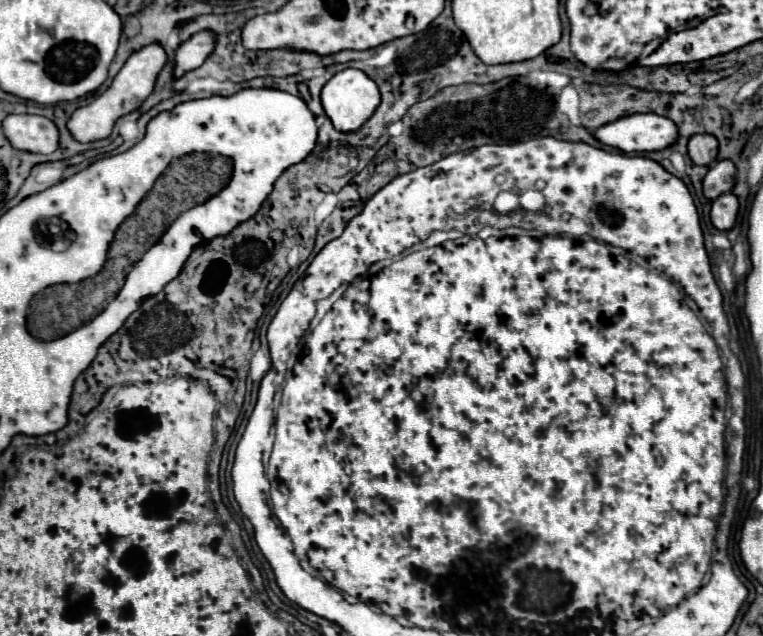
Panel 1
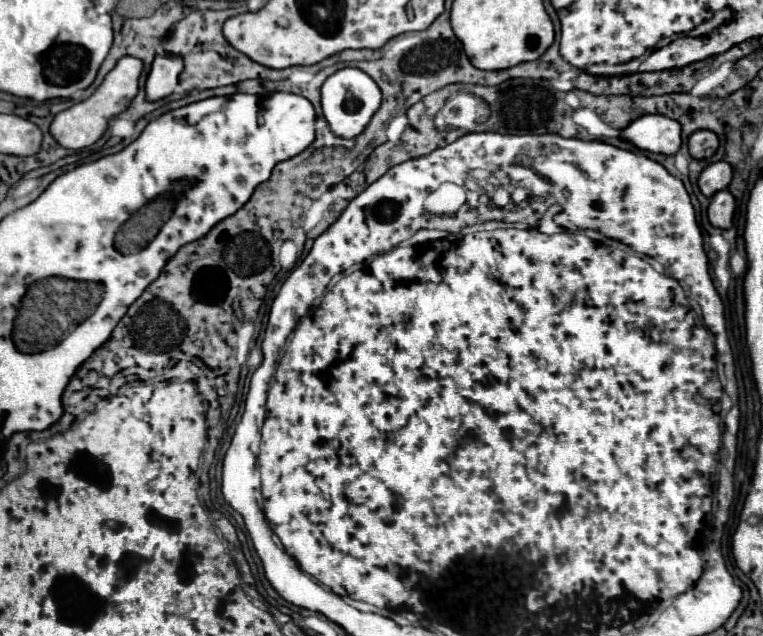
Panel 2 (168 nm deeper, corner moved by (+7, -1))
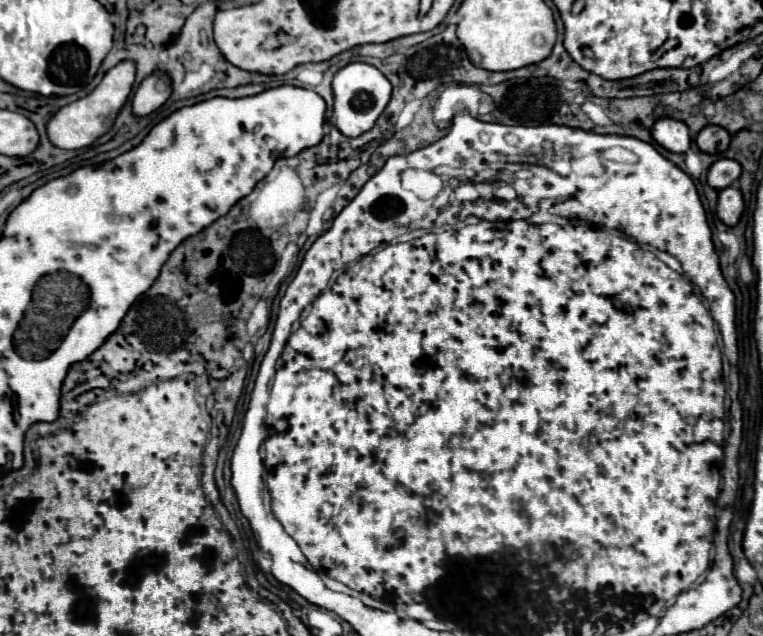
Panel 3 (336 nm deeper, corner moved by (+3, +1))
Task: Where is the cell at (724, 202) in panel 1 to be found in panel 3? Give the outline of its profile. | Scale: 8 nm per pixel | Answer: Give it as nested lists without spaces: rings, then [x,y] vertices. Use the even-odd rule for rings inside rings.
[[[735,187],[723,189],[719,193],[719,203],[717,203],[717,217],[725,223],[725,225],[737,225],[743,213],[743,197],[741,191]]]

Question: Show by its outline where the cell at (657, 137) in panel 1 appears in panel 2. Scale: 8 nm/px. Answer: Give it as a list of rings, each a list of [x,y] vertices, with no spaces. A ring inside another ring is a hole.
[[[643,115],[621,129],[621,137],[641,151],[675,155],[681,147],[681,125],[665,115]]]

